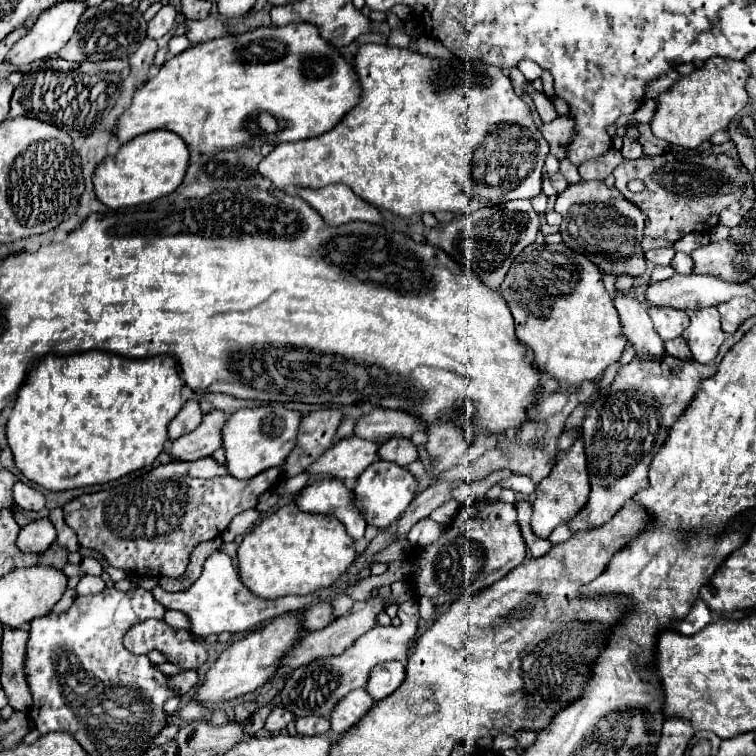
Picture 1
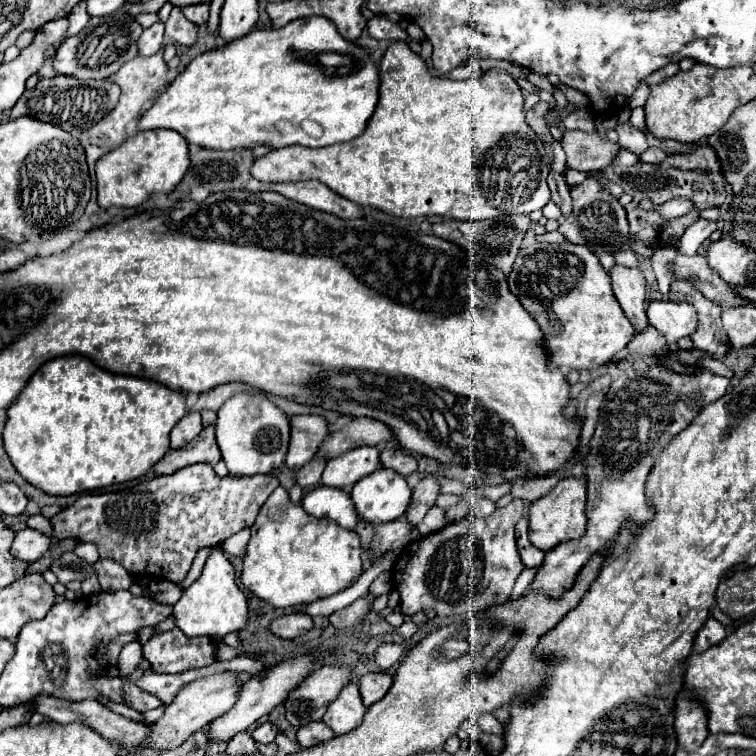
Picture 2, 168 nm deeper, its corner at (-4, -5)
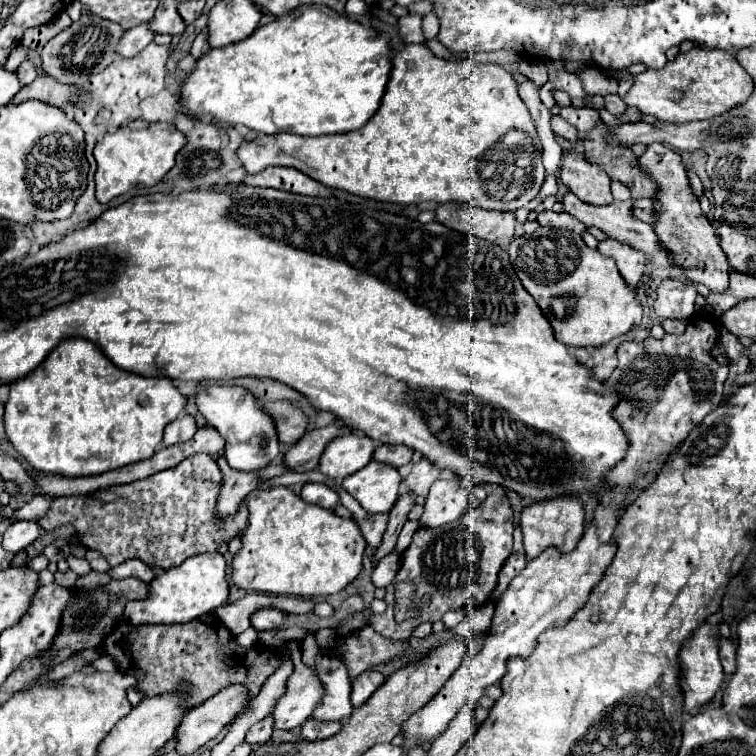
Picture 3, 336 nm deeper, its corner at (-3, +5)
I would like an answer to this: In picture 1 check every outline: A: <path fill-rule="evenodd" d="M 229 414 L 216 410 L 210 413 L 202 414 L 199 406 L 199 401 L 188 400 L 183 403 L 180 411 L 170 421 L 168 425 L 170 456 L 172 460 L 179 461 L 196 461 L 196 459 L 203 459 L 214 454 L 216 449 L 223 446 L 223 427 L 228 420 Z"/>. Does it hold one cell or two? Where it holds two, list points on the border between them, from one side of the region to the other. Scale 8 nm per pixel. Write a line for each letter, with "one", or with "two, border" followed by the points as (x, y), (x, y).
A: two, border (203, 414), (201, 420), (190, 432), (185, 432), (169, 443)

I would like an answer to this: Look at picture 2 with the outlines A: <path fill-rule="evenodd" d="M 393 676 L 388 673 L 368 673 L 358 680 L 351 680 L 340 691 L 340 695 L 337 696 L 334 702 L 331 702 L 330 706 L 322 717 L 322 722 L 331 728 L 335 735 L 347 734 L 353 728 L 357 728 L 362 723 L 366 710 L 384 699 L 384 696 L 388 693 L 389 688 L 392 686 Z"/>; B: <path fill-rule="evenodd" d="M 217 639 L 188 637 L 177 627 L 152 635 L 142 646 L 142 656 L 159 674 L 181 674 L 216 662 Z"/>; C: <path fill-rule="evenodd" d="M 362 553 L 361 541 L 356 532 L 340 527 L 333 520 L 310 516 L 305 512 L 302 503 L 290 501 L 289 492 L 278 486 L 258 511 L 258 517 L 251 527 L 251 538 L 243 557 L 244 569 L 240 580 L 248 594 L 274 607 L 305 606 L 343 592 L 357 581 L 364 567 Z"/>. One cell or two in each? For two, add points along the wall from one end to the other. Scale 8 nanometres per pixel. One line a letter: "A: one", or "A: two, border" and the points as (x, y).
A: two, border (358, 680), (359, 696), (361, 703), (366, 709)
B: one
C: one

